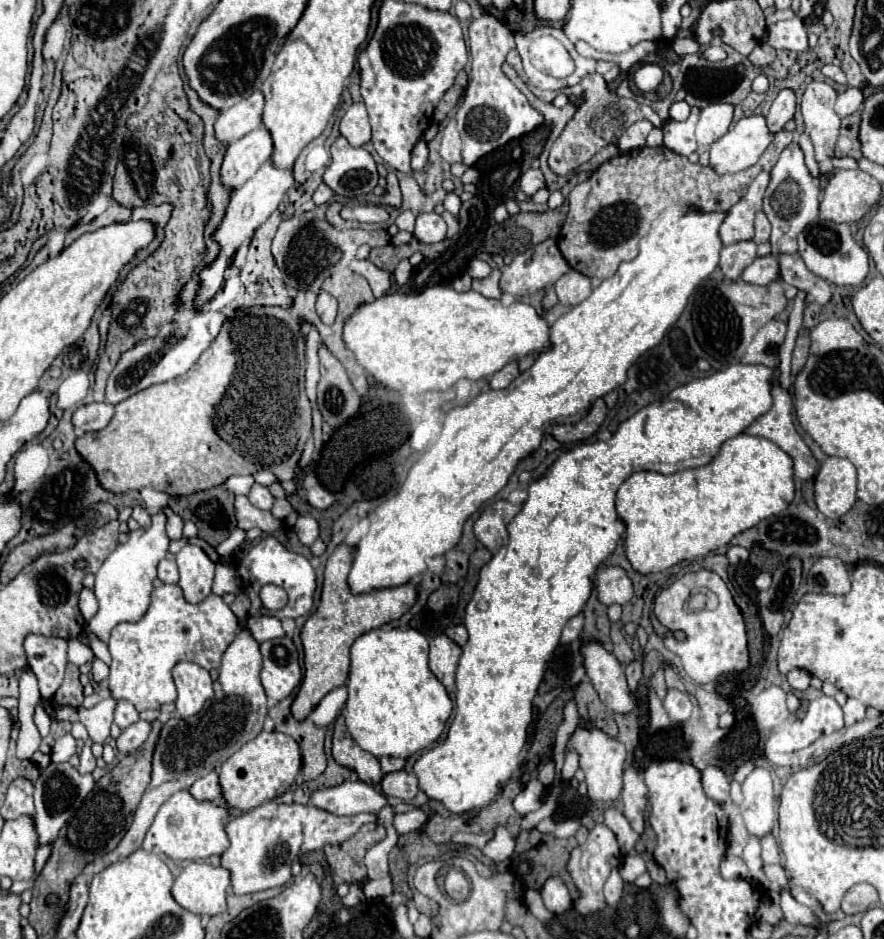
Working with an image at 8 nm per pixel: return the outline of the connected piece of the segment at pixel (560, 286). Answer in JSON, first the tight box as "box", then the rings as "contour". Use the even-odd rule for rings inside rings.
{"box":[555,270,591,306],"contour":[[[569,270],[555,282],[555,292],[563,306],[575,306],[591,294],[591,280],[577,270]]]}

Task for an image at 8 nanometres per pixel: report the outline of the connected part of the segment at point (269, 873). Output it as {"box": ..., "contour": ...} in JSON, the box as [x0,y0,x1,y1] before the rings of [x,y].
{"box":[221,802,377,894],"contour":[[[265,802],[255,810],[249,810],[225,824],[225,832],[231,840],[229,848],[221,854],[221,866],[231,872],[231,888],[235,894],[251,894],[275,886],[287,884],[287,864],[293,862],[303,844],[303,824],[317,822],[325,828],[325,844],[339,844],[353,836],[363,824],[377,822],[375,814],[335,816],[327,810],[319,810],[311,804],[275,804]]]}

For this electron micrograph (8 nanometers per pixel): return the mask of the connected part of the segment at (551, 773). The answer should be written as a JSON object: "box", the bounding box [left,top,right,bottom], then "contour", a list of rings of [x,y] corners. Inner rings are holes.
{"box":[538,758,555,786],"contour":[[[551,758],[551,760],[540,769],[538,779],[541,780],[545,786],[549,786],[549,784],[553,783],[553,778],[555,778],[555,760]]]}

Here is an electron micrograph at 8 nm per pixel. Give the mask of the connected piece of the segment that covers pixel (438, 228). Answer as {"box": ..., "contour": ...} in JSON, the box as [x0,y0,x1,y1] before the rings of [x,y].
{"box":[415,212,447,244],"contour":[[[429,212],[429,214],[419,214],[417,216],[417,224],[415,224],[415,238],[421,240],[421,242],[427,242],[427,244],[433,244],[433,242],[441,242],[445,240],[445,234],[447,234],[447,224],[445,220],[435,214],[435,212]]]}

